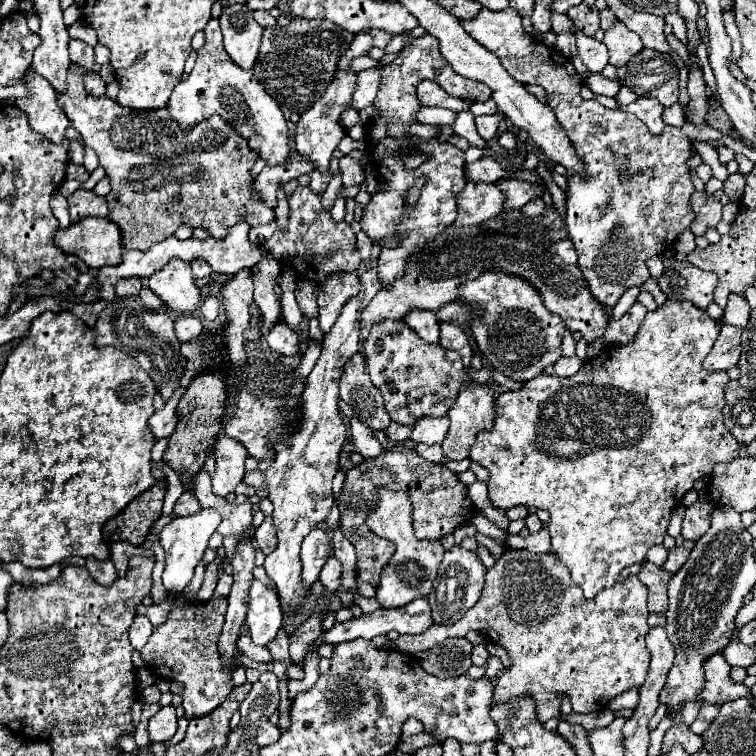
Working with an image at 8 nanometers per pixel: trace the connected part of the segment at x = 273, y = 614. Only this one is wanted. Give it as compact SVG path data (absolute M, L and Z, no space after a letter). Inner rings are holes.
M253 580L249 588L249 612L247 626L255 644L269 644L283 624L283 612L279 608L279 596L273 588Z

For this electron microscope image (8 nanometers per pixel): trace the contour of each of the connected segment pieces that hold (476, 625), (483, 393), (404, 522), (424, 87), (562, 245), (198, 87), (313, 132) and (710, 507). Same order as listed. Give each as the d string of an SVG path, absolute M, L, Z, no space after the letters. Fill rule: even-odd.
M507 550L485 576L485 588L479 602L453 626L431 626L427 632L419 636L403 634L395 640L395 648L407 654L417 654L425 648L433 648L441 644L449 636L463 638L469 630L477 630L485 634L491 642L503 646L513 666L507 670L495 684L493 704L505 702L513 696L533 694L537 702L537 716L541 724L549 718L559 718L561 714L561 700L559 696L569 696L575 714L597 712L609 706L609 702L625 692L627 688L641 686L647 678L649 670L649 650L645 648L645 636L649 632L647 624L647 592L645 586L631 576L627 582L615 584L611 588L603 588L597 592L595 598L587 600L571 580L567 566L559 560L557 554L531 554L525 550Z
M477 382L461 386L453 408L447 412L447 416L451 420L451 426L449 426L449 432L447 432L445 440L443 440L443 444L441 444L447 460L465 460L465 458L469 458L469 450L471 450L471 446L475 442L475 436L481 430L491 430L493 428L493 422L495 422L493 404L495 404L495 396L493 396L491 386L477 384Z
M385 488L385 492L379 492L379 504L369 514L367 524L377 536L391 540L397 546L393 562L387 564L381 572L381 582L377 588L377 602L381 604L381 608L399 608L413 602L419 596L427 596L437 578L437 570L445 550L437 542L415 538L413 526L411 526L409 496L405 492L395 492L391 488Z
M423 80L419 84L417 98L419 98L421 106L443 106L453 112L469 110L469 106L471 106L469 100L461 100L461 98L453 98L453 96L445 94L445 90L441 90L441 86L435 84L433 80Z
M563 238L563 240L555 242L553 246L555 246L557 254L559 254L559 256L561 256L561 258L563 258L567 264L577 264L577 252L575 252L573 242L571 242L569 238Z
M211 18L205 26L205 44L197 52L195 68L175 86L169 100L169 112L181 124L181 128L189 128L191 124L207 120L213 114L223 116L229 120L229 124L233 124L233 128L237 128L237 132L241 132L241 136L247 136L249 146L257 150L259 156L267 160L267 164L279 164L281 160L287 160L291 152L287 134L289 130L281 108L265 92L265 88L261 88L251 70L243 70L233 64L233 60L229 60L229 54L223 48L217 18Z
M367 30L359 32L355 36L355 40L351 42L349 50L341 56L341 60L337 62L337 70L333 74L333 80L329 82L329 88L325 90L325 94L307 110L301 114L301 120L297 124L297 130L295 130L295 148L299 154L303 156L311 156L311 160L315 162L317 170L325 172L329 168L329 160L331 160L331 154L333 150L337 148L337 144L341 142L341 138L347 134L345 128L341 126L339 118L341 114L351 108L351 100L353 100L353 92L355 92L355 86L357 86L357 72L351 70L351 62L357 58L357 56L365 56L369 50L373 48L373 38Z
M699 498L693 506L689 506L685 520L683 520L681 536L689 538L689 540L697 540L703 532L707 532L713 510L715 510L715 504L705 498Z

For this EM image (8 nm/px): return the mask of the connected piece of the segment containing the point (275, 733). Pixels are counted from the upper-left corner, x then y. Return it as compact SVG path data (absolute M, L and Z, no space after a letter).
M271 722L263 724L259 730L257 730L257 736L255 736L255 742L263 748L263 746L269 746L269 744L275 744L279 740L281 732L277 726L273 726Z

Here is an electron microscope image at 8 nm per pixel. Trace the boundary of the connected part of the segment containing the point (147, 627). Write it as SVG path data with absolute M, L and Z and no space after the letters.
M137 616L137 618L133 620L133 624L131 624L131 630L129 630L131 646L133 646L135 650L141 650L141 648L147 644L151 632L153 632L153 624L149 622L149 618L147 618L147 616Z

